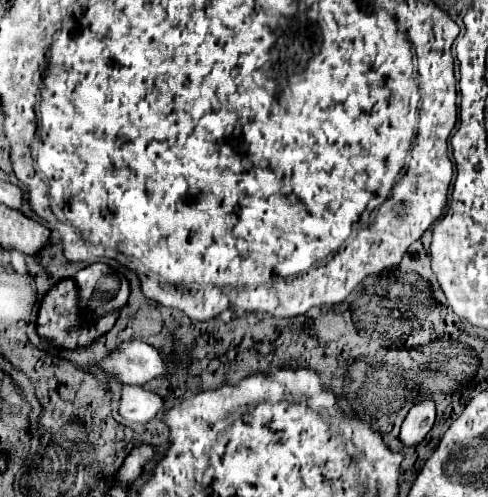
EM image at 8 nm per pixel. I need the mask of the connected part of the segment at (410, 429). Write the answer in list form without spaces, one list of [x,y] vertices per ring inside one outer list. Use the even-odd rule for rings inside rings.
[[[431,399],[417,401],[409,409],[409,413],[401,425],[401,435],[399,435],[401,441],[405,445],[421,443],[425,439],[425,435],[429,433],[429,429],[433,427],[433,421],[435,421],[435,403]]]

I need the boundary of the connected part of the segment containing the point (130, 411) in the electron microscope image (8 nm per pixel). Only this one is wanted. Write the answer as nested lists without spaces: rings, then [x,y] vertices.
[[[123,385],[119,399],[119,415],[131,423],[147,423],[163,411],[163,399],[143,387]]]

